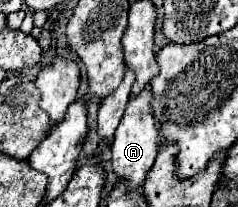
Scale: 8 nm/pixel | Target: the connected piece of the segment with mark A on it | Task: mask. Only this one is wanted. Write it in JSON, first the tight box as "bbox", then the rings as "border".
{"bbox":[112,84,162,190],"border":[[[148,84],[140,96],[132,96],[126,112],[122,116],[122,122],[114,134],[114,142],[112,142],[112,166],[114,172],[124,180],[124,184],[130,190],[136,190],[136,186],[140,186],[148,174],[148,170],[154,166],[154,158],[162,146],[160,140],[160,132],[158,132],[158,120],[152,114],[152,86]]]}

